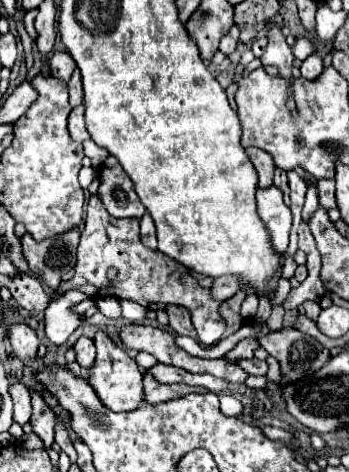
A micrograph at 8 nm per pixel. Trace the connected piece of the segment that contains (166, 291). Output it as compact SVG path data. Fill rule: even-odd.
M98 194L90 196L88 208L86 208L86 220L82 230L82 242L80 242L80 256L76 262L76 274L72 280L58 286L58 294L64 294L66 290L80 290L90 298L128 298L132 302L138 302L142 306L150 304L178 304L190 310L194 328L198 332L198 340L206 346L216 344L224 330L226 322L220 314L220 300L212 298L210 288L202 288L198 280L178 262L172 258L162 256L156 250L146 248L140 242L140 222L138 218L114 218L108 214L108 210L102 206L102 200ZM108 266L118 266L116 280L106 278Z

